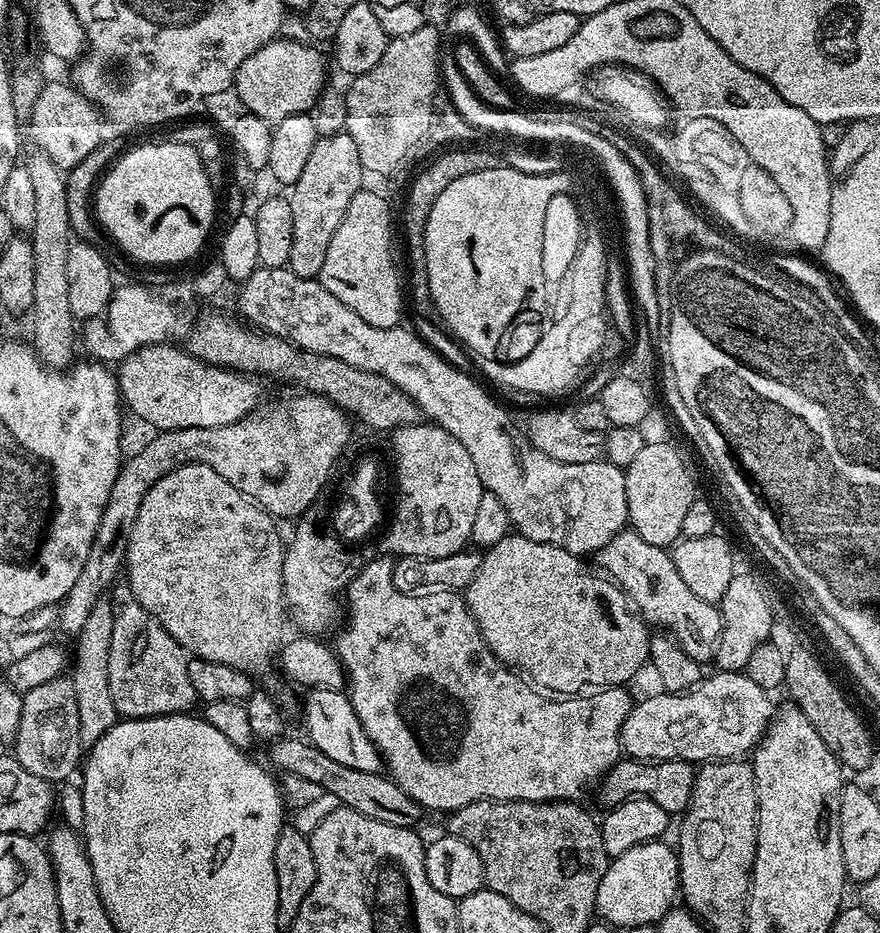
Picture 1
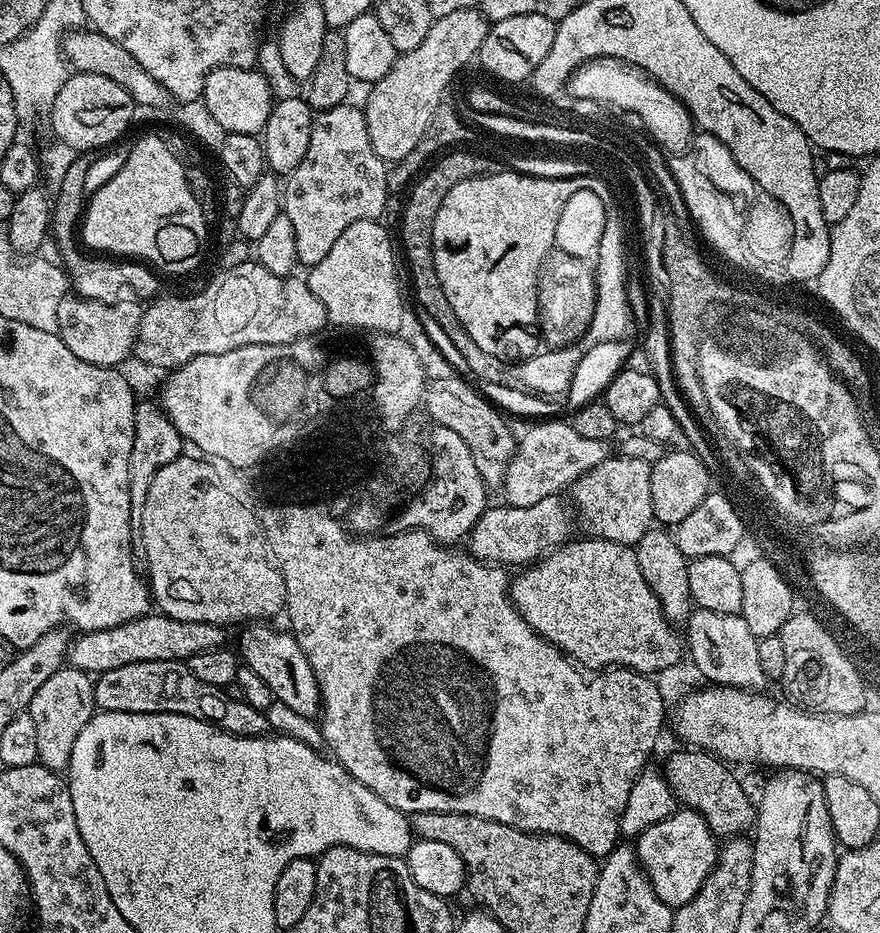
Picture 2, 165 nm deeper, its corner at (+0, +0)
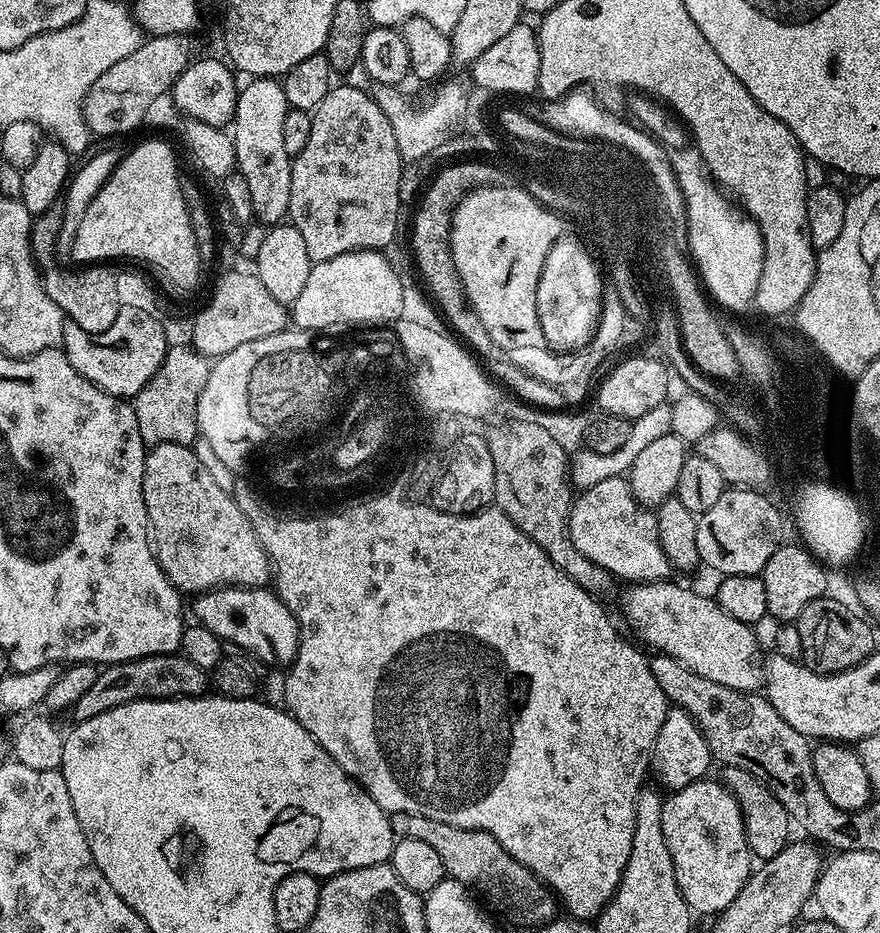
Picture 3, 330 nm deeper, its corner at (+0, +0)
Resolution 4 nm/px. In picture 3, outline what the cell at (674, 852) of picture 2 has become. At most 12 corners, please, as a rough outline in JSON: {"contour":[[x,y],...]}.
{"contour":[[719,779],[671,793],[662,834],[693,913],[719,914],[754,868]]}

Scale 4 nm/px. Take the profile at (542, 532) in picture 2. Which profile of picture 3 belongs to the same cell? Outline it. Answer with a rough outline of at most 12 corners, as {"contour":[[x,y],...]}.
{"contour":[[624,476],[568,512],[578,554],[617,581],[669,579],[656,513]]}

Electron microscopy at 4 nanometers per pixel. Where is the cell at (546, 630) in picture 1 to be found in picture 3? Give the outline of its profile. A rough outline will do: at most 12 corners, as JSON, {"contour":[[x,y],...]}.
{"contour":[[666,579],[620,604],[641,645],[756,692],[753,625]]}

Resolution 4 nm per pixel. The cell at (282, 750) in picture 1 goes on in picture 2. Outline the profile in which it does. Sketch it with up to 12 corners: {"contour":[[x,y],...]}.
{"contour":[[183,660],[95,677],[101,712],[182,714],[235,736],[268,712],[201,682]]}

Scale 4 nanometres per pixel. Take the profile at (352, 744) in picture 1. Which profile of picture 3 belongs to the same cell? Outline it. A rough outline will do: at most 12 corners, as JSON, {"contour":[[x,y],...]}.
{"contour":[[221,586],[190,604],[221,642],[265,666],[300,645],[271,587]]}

